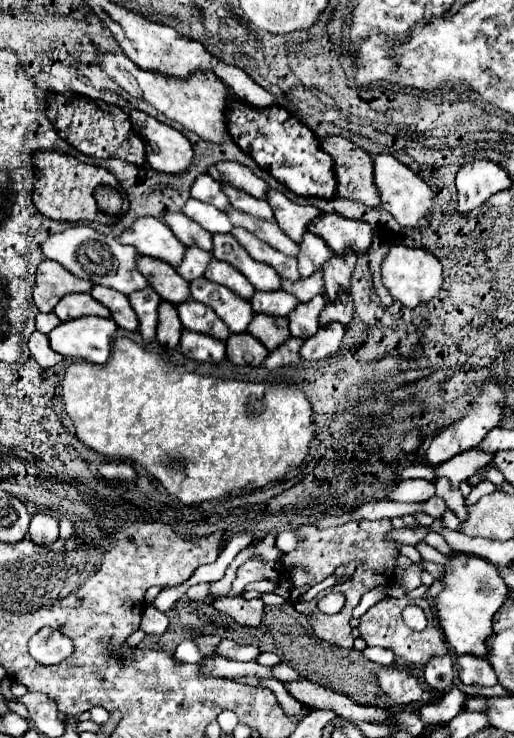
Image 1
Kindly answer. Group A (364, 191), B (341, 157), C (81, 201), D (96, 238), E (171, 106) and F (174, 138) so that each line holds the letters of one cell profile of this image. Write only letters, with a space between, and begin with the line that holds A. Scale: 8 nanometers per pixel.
A B
C
D
E
F

